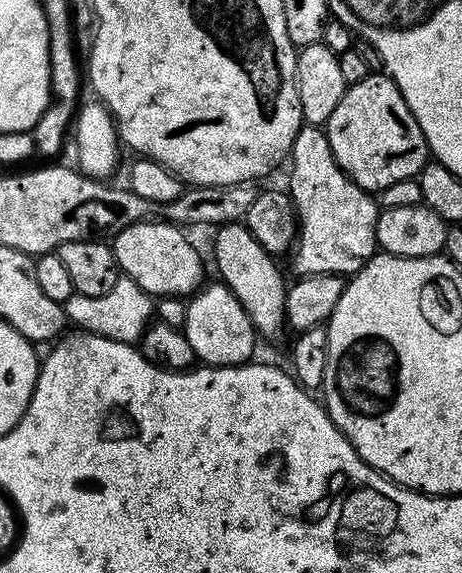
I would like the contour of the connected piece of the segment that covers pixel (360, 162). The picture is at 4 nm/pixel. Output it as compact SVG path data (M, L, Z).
M385 72L371 73L364 80L349 83L324 129L336 164L351 182L371 192L381 192L400 180L417 179L431 157L416 116L412 116L394 79Z

